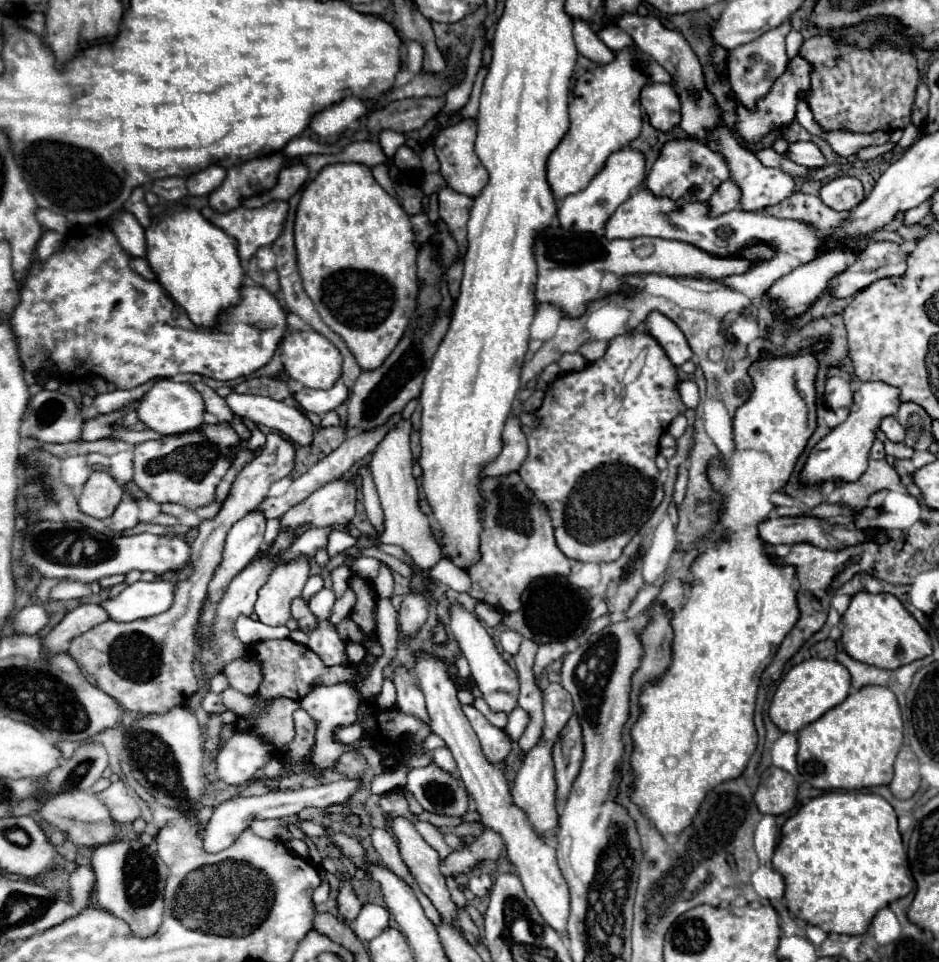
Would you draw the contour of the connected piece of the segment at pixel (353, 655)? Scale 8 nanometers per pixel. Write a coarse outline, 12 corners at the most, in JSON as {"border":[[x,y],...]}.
{"border":[[351,641],[346,643],[349,663],[359,665],[366,649],[362,644]]}

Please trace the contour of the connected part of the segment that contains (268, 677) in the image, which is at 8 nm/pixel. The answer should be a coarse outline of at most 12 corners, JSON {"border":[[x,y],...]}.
{"border":[[289,638],[259,642],[251,656],[263,666],[263,700],[299,700],[307,686],[351,678],[359,670],[323,670],[311,650]]}

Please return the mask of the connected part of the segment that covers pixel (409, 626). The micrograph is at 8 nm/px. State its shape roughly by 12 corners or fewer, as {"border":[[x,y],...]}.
{"border":[[409,592],[399,610],[401,634],[413,636],[429,618],[429,598]]}

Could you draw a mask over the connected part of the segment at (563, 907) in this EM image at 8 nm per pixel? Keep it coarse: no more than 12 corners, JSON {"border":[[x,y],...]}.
{"border":[[419,650],[413,674],[431,732],[445,740],[481,822],[503,834],[527,896],[567,934],[569,890],[555,848],[511,806],[441,658]]}

